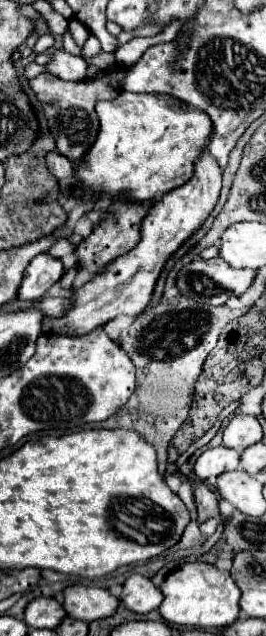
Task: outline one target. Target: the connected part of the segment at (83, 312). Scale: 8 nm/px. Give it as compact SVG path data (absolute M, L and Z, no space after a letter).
M203 150L203 156L195 162L195 174L193 178L167 192L161 200L157 200L147 214L147 218L141 224L141 242L127 254L119 256L111 264L107 264L105 274L95 276L91 282L79 288L71 288L71 298L73 298L73 308L67 316L59 320L45 320L43 332L61 332L65 336L83 336L89 330L99 328L101 324L113 320L119 314L127 316L137 316L143 312L143 308L149 304L157 278L165 266L165 262L181 248L185 240L189 240L209 218L213 212L221 192L221 168L217 166L215 158L211 158L209 150Z

